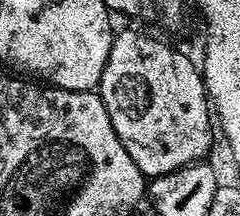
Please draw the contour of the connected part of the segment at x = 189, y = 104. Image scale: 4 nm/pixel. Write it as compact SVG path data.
M125 29L114 36L111 51L107 55L107 67L101 76L99 96L107 107L107 115L111 115L111 127L115 127L115 135L119 135L123 147L127 147L127 155L135 159L135 167L139 167L147 179L200 162L204 158L201 156L213 145L215 125L211 120L211 102L205 91L202 70L193 66L187 54L145 33Z

